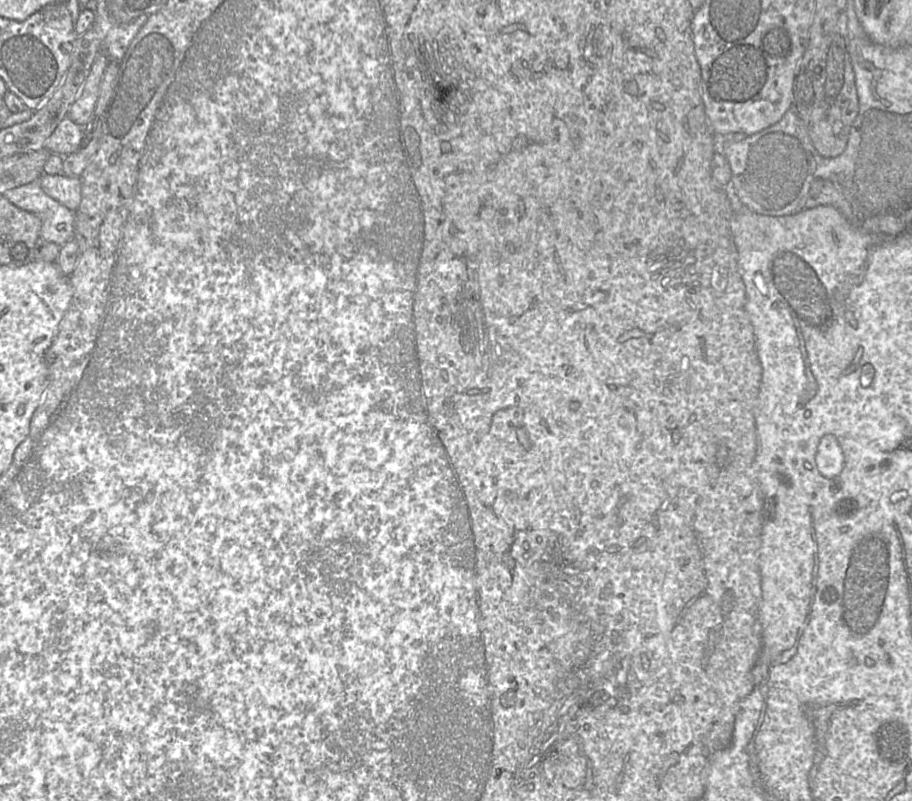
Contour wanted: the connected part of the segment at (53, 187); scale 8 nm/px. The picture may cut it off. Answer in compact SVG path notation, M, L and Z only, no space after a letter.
M42 174L39 182L48 196L66 206L69 210L77 211L81 202L80 178L68 177L64 174Z

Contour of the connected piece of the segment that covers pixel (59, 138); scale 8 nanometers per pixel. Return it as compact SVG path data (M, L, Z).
M65 117L44 144L52 154L68 156L80 147L84 136L84 127Z

